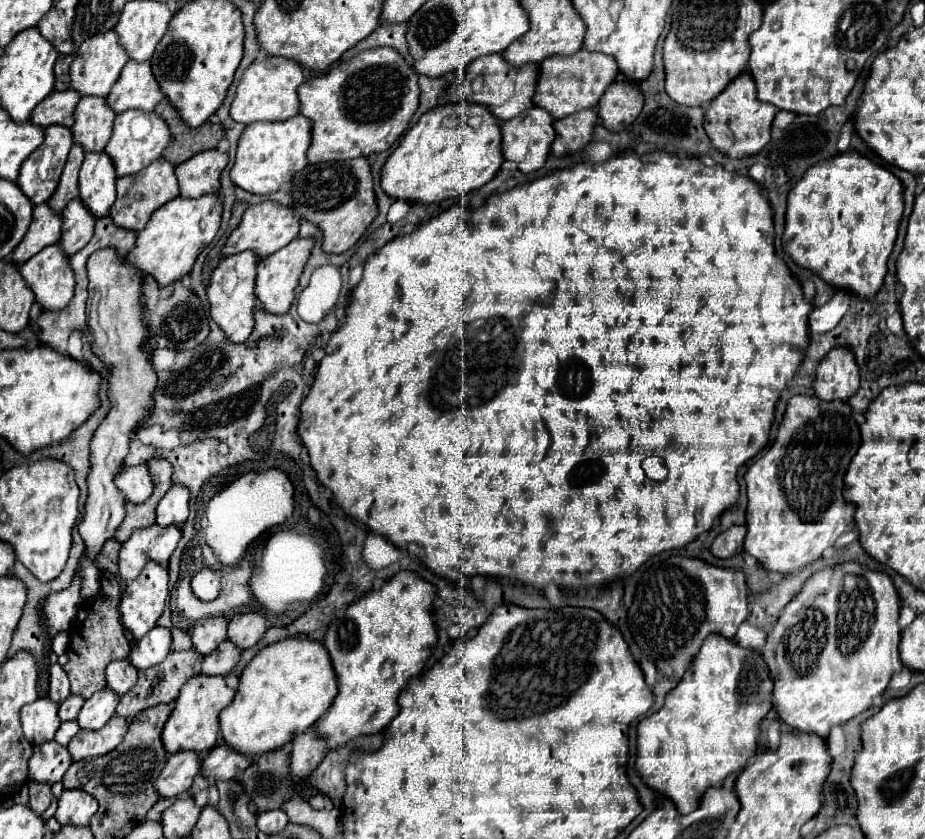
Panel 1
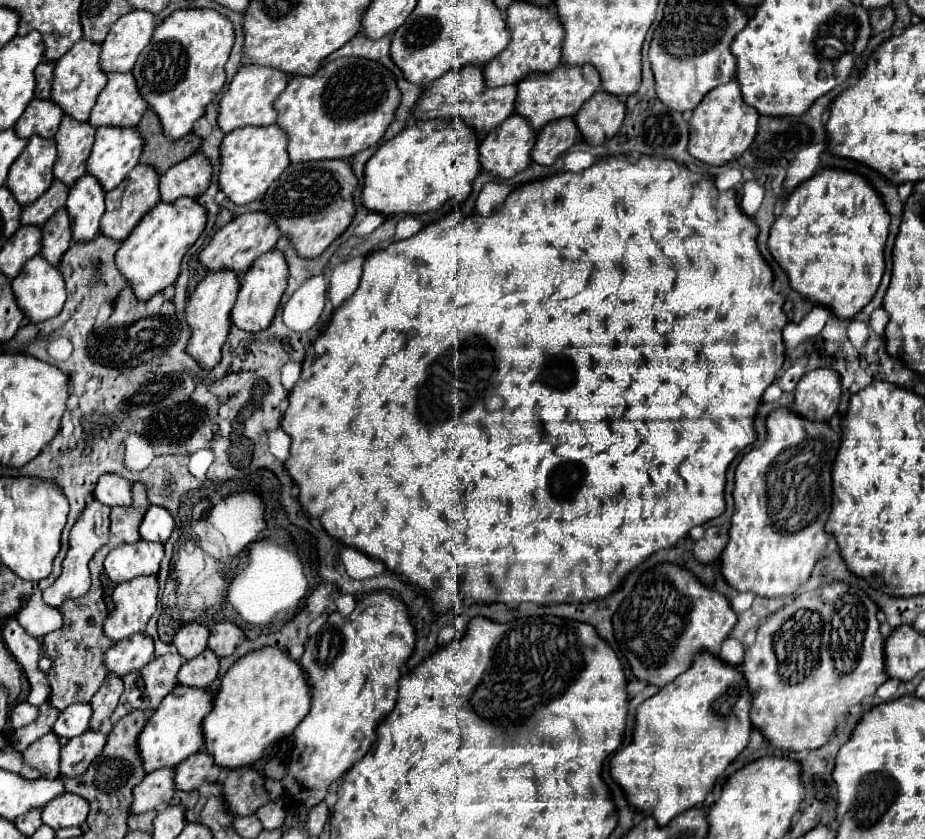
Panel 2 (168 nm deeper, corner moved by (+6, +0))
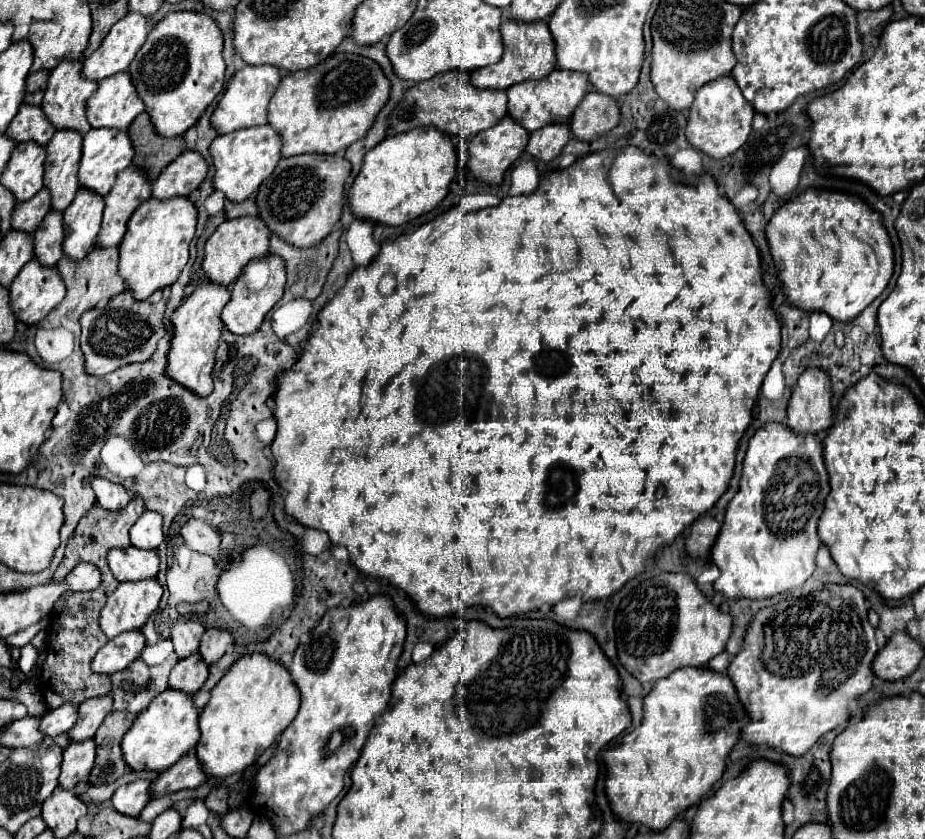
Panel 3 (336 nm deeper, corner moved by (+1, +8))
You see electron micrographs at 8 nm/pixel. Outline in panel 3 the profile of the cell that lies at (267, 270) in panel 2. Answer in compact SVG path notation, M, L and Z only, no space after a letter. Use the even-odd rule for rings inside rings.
M268 255L266 262L264 260L252 260L245 267L244 272L246 277L240 275L236 279L236 283L232 285L232 299L222 311L224 325L228 327L228 331L232 331L236 335L250 335L250 333L260 329L260 325L262 325L264 317L268 315L268 311L282 297L284 283L286 283L286 269L282 267L282 261L278 259L278 255ZM266 263L268 263L268 266ZM268 267L270 267L270 271Z

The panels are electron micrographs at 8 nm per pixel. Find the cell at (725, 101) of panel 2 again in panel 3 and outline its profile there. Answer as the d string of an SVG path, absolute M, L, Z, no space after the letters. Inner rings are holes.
M730 75L718 77L698 89L696 99L690 107L686 137L694 149L706 153L708 157L724 159L726 155L738 151L750 137L752 117L754 117L754 109L750 107L750 103L746 103L746 99L742 99L742 93L738 91L734 79Z

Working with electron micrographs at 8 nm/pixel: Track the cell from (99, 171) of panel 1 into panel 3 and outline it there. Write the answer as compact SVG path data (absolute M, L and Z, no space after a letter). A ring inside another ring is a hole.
M80 187L76 191L74 201L64 211L66 237L64 237L64 253L72 259L82 259L96 243L96 235L100 231L104 211L104 197Z

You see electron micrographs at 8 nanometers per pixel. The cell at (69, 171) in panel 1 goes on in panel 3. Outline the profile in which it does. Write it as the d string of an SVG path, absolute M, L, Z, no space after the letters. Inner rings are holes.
M40 189L32 199L28 201L22 201L14 207L14 213L12 213L12 229L18 229L18 231L28 231L28 233L34 233L40 225L40 221L52 211L50 207L50 191Z

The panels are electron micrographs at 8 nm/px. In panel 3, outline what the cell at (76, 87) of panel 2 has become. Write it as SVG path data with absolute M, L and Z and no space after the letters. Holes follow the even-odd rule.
M82 57L62 59L50 73L46 95L42 101L42 111L56 129L76 129L80 133L86 133L90 129L90 123L86 119L86 101L92 97L94 89L98 89L98 81L86 79L82 75L82 61L84 61Z

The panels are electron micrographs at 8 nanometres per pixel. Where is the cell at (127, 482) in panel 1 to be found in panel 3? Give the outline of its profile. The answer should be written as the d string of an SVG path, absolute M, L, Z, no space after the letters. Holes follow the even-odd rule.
M94 477L90 481L94 493L96 493L96 501L100 507L110 509L110 511L118 511L122 507L126 507L130 503L130 499L134 495L130 495L130 489L126 489L120 483L112 483L104 477Z

